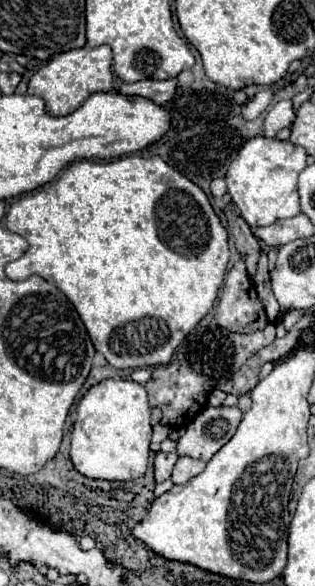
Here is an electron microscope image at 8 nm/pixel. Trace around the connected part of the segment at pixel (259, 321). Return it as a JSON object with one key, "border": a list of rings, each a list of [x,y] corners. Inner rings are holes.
{"border":[[[239,259],[235,263],[235,267],[229,268],[227,264],[227,271],[225,273],[222,287],[219,289],[215,304],[218,303],[217,311],[215,311],[215,319],[221,327],[229,329],[229,331],[235,331],[235,333],[253,333],[257,329],[263,329],[267,325],[267,317],[265,317],[265,309],[261,305],[261,301],[257,299],[257,293],[255,293],[255,287],[253,283],[249,281],[249,275],[247,275],[247,269],[245,269],[245,263],[243,259]]]}

